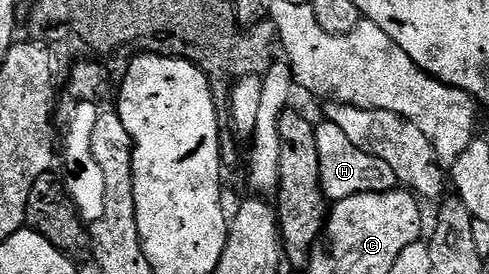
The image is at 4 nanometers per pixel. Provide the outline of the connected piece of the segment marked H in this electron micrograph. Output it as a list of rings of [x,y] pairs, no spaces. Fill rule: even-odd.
[[[327,120],[321,123],[316,126],[320,187],[329,203],[335,204],[359,194],[381,194],[387,190],[397,189],[394,171],[390,169],[390,164],[386,164],[386,160],[378,160],[378,156],[370,156],[370,152],[354,148],[354,143],[342,133],[342,128],[338,128],[338,124]]]

